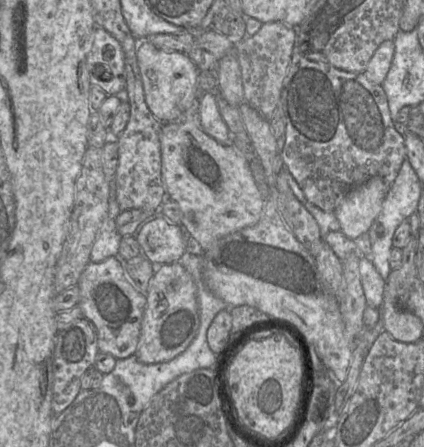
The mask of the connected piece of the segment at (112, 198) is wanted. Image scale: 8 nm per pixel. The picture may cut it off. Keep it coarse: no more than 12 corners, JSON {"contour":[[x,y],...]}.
{"contour":[[116,178],[109,181],[109,210],[96,236],[90,262],[119,254],[122,236]]}

